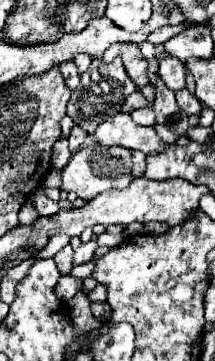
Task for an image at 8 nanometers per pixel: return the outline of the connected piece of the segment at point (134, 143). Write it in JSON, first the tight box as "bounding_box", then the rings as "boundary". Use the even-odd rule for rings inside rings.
{"bounding_box":[93,114,167,156],"boundary":[[[117,114],[101,122],[93,134],[97,144],[105,146],[123,146],[131,150],[141,150],[145,156],[167,150],[167,142],[159,138],[153,126],[139,126],[131,120],[131,114]]]}

